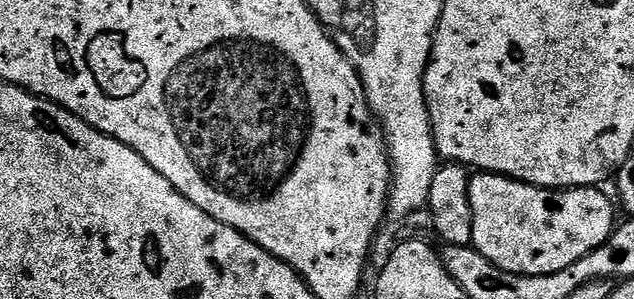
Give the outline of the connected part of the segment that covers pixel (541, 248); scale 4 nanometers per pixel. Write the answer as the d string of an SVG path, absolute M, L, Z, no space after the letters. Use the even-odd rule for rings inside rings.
M475 171L470 177L470 189L468 190L468 198L472 202L472 238L474 239L472 246L480 254L484 254L484 258L488 258L488 262L500 266L500 270L508 270L512 274L520 274L521 276L556 274L560 270L572 266L580 258L584 258L584 254L596 250L601 244L606 243L610 239L610 235L613 234L616 227L616 219L614 220L616 204L611 197L610 201L602 191L603 189L598 186L593 188L541 188L540 186L532 186L519 180L513 180L510 176L501 176L495 172Z

